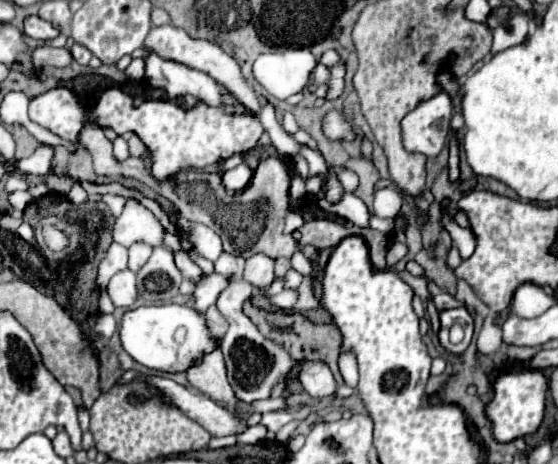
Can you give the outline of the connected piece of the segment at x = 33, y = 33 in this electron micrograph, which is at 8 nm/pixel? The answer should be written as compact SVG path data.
M27 16L23 20L23 32L25 36L35 40L53 40L55 36L59 36L59 32L39 16Z

